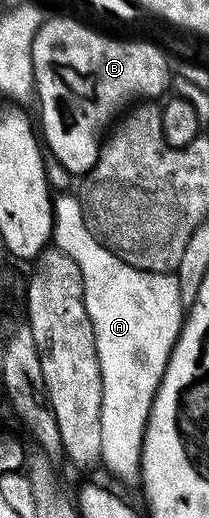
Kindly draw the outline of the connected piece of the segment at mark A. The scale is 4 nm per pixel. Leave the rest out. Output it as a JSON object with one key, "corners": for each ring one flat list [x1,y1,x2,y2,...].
{"corners":[[63,195,54,200,55,208,55,233,53,236,54,246,64,251,73,261,77,261,77,269,81,269,81,281,83,282,83,300,85,309,89,313,89,321,93,321,93,337,97,341,97,357,101,365,102,377,102,401,101,401,101,453,100,462,106,466,121,482,127,485,138,486,140,484,140,451,143,448,144,429,147,425,148,414,151,411,152,401,155,399,156,390,159,388,163,379,163,371,167,368,167,362,171,356,171,350,175,347,175,342,179,340,179,330,183,327,185,318,185,308,181,301,181,289,177,285,174,274,165,271,142,271,125,261,116,257,108,247,104,247,97,238,94,231,91,230,87,216,83,213,83,204,78,198,71,195]]}

